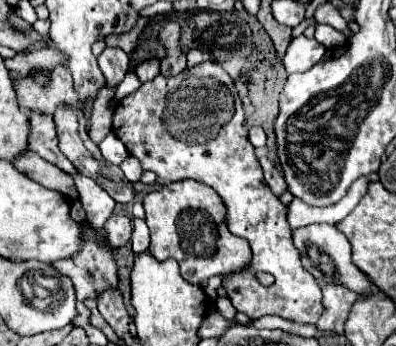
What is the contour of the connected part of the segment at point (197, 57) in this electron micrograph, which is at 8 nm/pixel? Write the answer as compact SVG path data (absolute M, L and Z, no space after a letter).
M198 49L188 51L188 67L196 67L198 63L204 63L204 61L214 61L214 57L208 53L202 53Z

